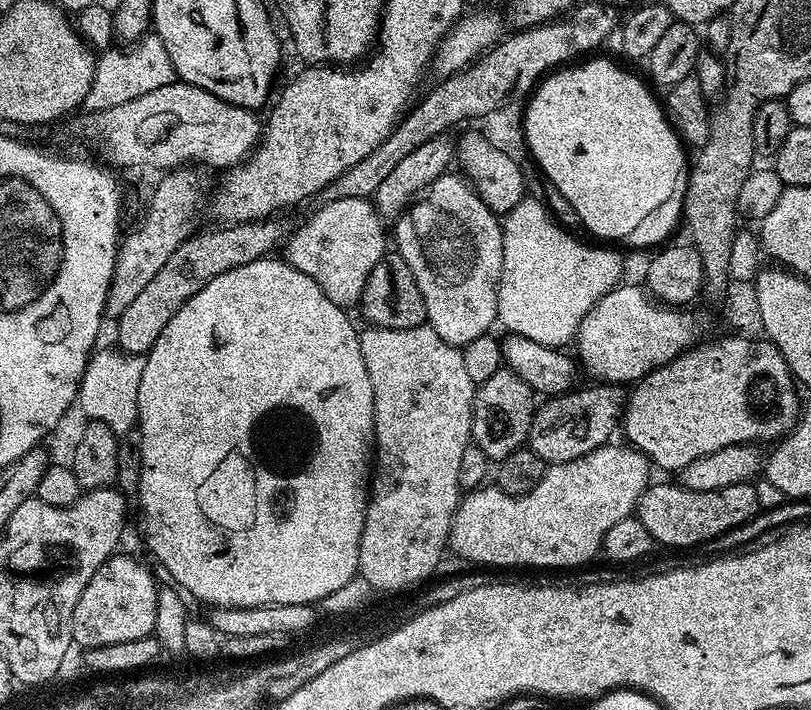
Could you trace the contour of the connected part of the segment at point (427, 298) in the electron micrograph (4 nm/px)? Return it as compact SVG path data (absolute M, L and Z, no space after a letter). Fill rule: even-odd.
M445 174L424 189L411 206L400 213L396 224L394 248L410 266L418 290L422 290L422 302L426 302L428 327L442 338L442 342L463 346L474 338L485 335L491 324L497 323L498 286L502 278L502 220L497 213L482 202L475 188L463 175Z

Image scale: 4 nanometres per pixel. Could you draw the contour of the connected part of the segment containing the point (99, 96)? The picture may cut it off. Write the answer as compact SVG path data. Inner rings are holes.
M146 34L128 50L111 48L103 51L98 57L94 72L94 81L91 83L90 92L85 100L85 107L89 111L110 109L130 102L133 98L141 97L161 86L173 84L177 81L174 64L170 61L170 54L162 40L154 34Z

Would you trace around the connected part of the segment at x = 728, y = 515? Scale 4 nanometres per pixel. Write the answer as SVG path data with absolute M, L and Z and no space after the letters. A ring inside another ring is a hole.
M679 482L672 484L649 483L640 501L636 503L635 517L650 530L653 541L657 545L665 544L668 548L692 548L695 544L704 544L707 540L716 540L735 528L740 528L755 512L758 512L760 503L756 497L756 490L752 484L726 486L726 490L686 490Z

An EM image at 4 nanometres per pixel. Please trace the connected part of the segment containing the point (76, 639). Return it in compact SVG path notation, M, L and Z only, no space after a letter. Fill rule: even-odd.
M112 555L94 570L94 578L86 582L86 590L82 590L78 606L74 606L72 642L76 646L81 644L81 649L134 642L134 638L146 638L154 633L154 614L158 614L160 593L158 583L142 561L120 555Z

